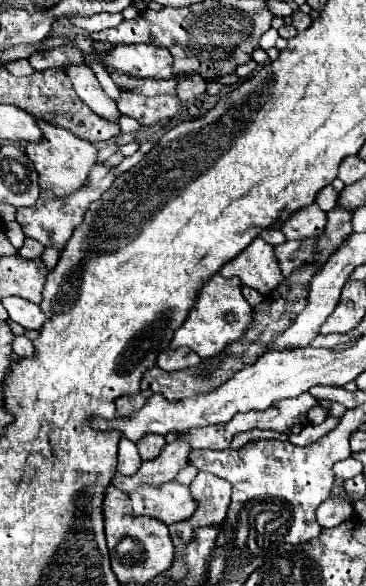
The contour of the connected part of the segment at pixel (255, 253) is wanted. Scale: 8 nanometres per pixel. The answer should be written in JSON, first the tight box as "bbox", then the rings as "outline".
{"bbox":[220,238,282,294],"outline":[[[254,238],[236,258],[224,264],[220,276],[238,276],[242,284],[256,288],[260,294],[270,294],[282,284],[282,272],[274,256],[274,248],[262,238]]]}

